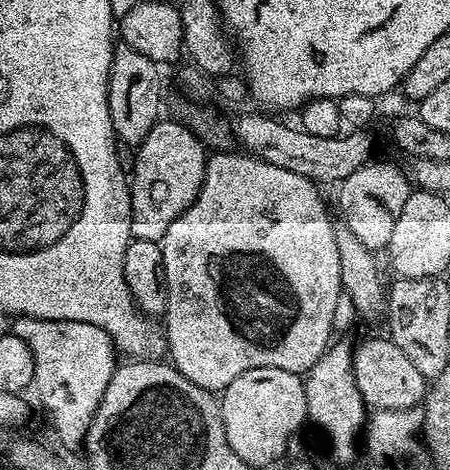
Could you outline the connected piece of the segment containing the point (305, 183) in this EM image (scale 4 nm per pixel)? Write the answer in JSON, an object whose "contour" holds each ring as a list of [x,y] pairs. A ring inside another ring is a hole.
{"contour":[[[218,151],[207,160],[206,170],[204,171],[204,183],[200,187],[200,195],[196,195],[194,202],[168,227],[168,231],[160,242],[162,254],[164,255],[164,275],[166,276],[164,332],[166,334],[166,347],[169,360],[172,362],[174,368],[179,369],[192,383],[196,383],[201,389],[209,389],[211,391],[226,389],[228,383],[232,383],[232,379],[244,375],[244,371],[252,371],[252,367],[280,367],[280,371],[292,371],[293,373],[301,373],[303,375],[307,374],[310,368],[317,363],[317,360],[326,353],[328,346],[331,344],[332,334],[334,333],[336,299],[340,299],[344,296],[342,276],[340,275],[340,251],[336,251],[336,235],[334,234],[336,225],[335,222],[330,222],[330,213],[326,210],[326,205],[322,202],[321,195],[318,194],[318,192],[320,192],[319,186],[315,184],[315,182],[308,180],[304,175],[296,175],[296,171],[284,171],[284,167],[272,167],[272,163],[264,163],[259,157],[251,157],[242,151],[237,151],[238,153],[234,152],[235,151]]]}

